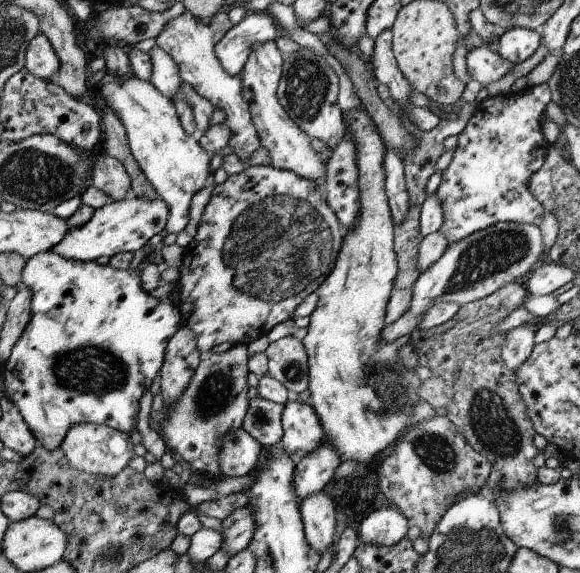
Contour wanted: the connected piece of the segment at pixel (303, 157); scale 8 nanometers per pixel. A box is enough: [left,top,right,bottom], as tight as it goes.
[241,41,328,186]

